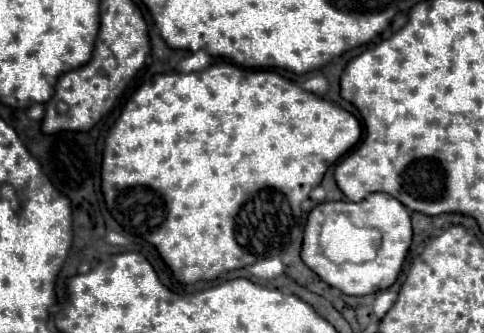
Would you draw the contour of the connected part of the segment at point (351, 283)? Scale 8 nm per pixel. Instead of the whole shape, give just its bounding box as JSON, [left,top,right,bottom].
[300,192,412,296]

